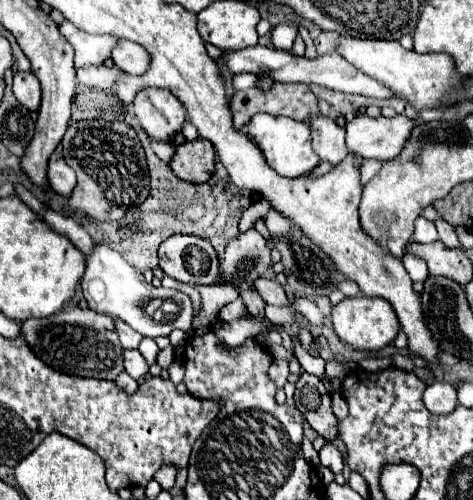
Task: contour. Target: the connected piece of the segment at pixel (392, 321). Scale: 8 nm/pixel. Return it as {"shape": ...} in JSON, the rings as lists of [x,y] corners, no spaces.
{"shape":[[[368,296],[344,298],[340,304],[336,304],[332,308],[332,324],[334,324],[334,332],[342,342],[350,344],[356,350],[372,350],[372,352],[388,346],[400,332],[398,318],[390,302],[382,298],[368,298]]]}

